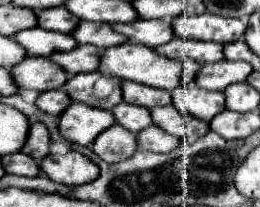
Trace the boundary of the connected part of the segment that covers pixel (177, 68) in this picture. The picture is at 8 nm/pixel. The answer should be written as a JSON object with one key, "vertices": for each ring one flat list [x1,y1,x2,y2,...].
{"vertices":[[130,42,106,48,102,54,100,72,118,76,122,80,134,80,146,86,164,88,170,92,176,90,184,82,184,62,174,62,174,58,162,58,162,54,158,54,154,48,142,46,142,44,130,44]]}

